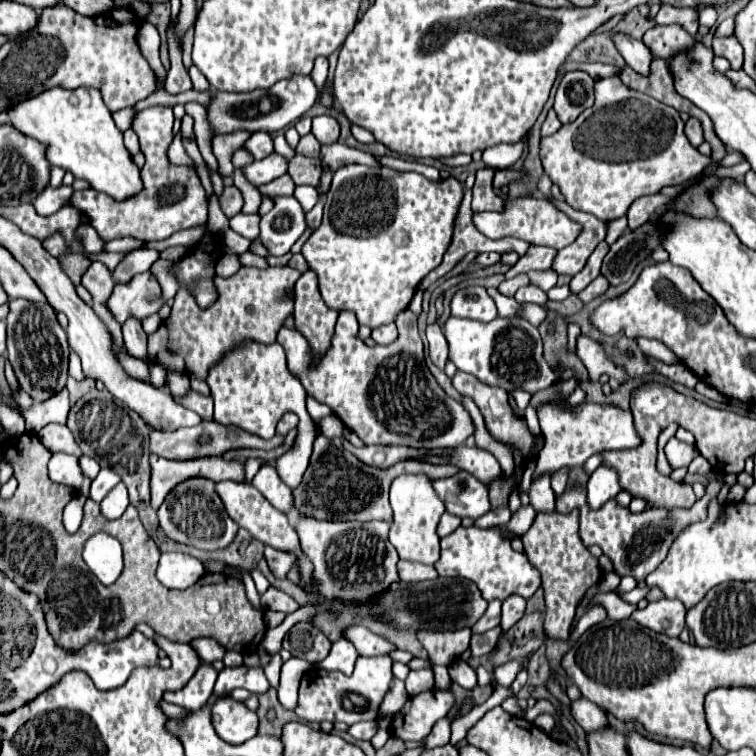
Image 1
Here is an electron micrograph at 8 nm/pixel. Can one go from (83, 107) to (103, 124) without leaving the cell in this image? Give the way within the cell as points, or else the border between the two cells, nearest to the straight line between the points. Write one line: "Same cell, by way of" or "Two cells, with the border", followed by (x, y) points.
Same cell, by way of (102, 125)

